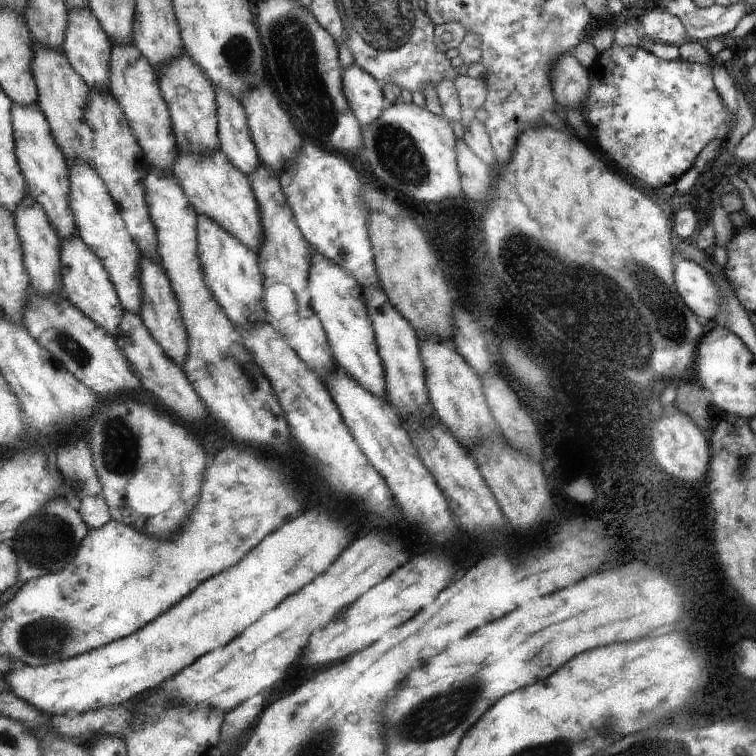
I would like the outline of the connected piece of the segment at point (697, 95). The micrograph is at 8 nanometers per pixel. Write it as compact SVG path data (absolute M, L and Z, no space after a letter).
M614 44L606 52L599 53L588 69L589 96L585 101L584 113L588 124L596 130L602 150L610 154L628 174L654 188L660 188L660 184L670 184L672 176L680 178L684 172L688 172L702 148L714 138L724 140L734 126L734 115L726 110L712 82L711 68L712 65L686 62L681 58L665 61L641 46L622 47Z

